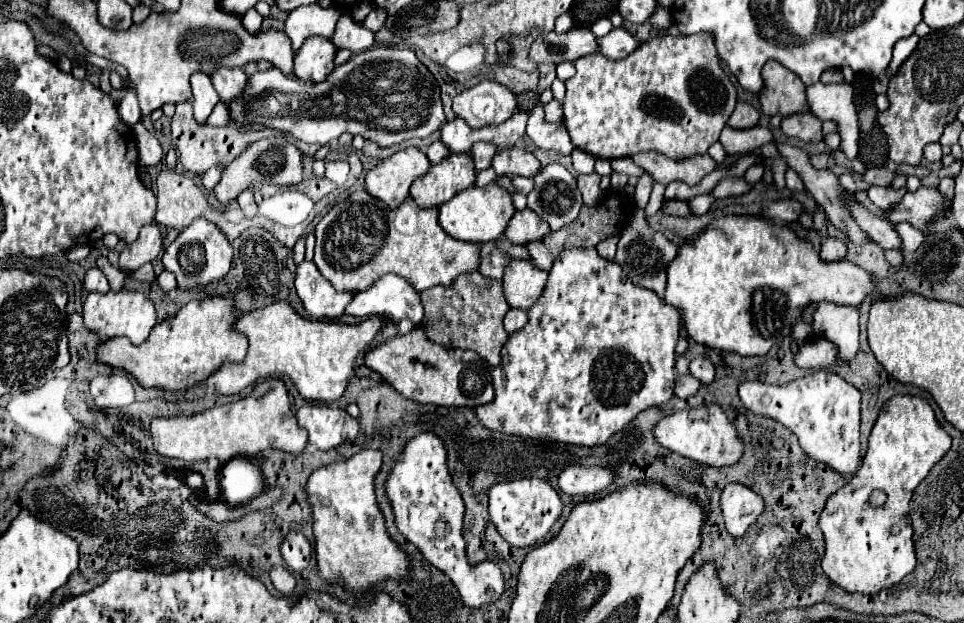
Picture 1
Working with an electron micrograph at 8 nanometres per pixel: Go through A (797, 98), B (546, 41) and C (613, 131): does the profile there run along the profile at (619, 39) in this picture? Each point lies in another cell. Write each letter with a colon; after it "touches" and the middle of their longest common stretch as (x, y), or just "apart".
A: apart
B: touches (599, 44)
C: touches (621, 58)

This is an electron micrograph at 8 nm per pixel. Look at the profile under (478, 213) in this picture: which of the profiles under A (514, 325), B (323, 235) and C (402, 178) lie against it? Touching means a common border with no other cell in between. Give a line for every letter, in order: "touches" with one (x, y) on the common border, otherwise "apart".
A: apart
B: touches (449, 234)
C: apart

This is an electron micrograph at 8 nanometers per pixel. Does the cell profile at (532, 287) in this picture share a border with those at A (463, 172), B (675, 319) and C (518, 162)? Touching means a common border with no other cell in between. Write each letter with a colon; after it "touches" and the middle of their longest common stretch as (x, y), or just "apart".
A: apart
B: touches (541, 294)
C: apart

